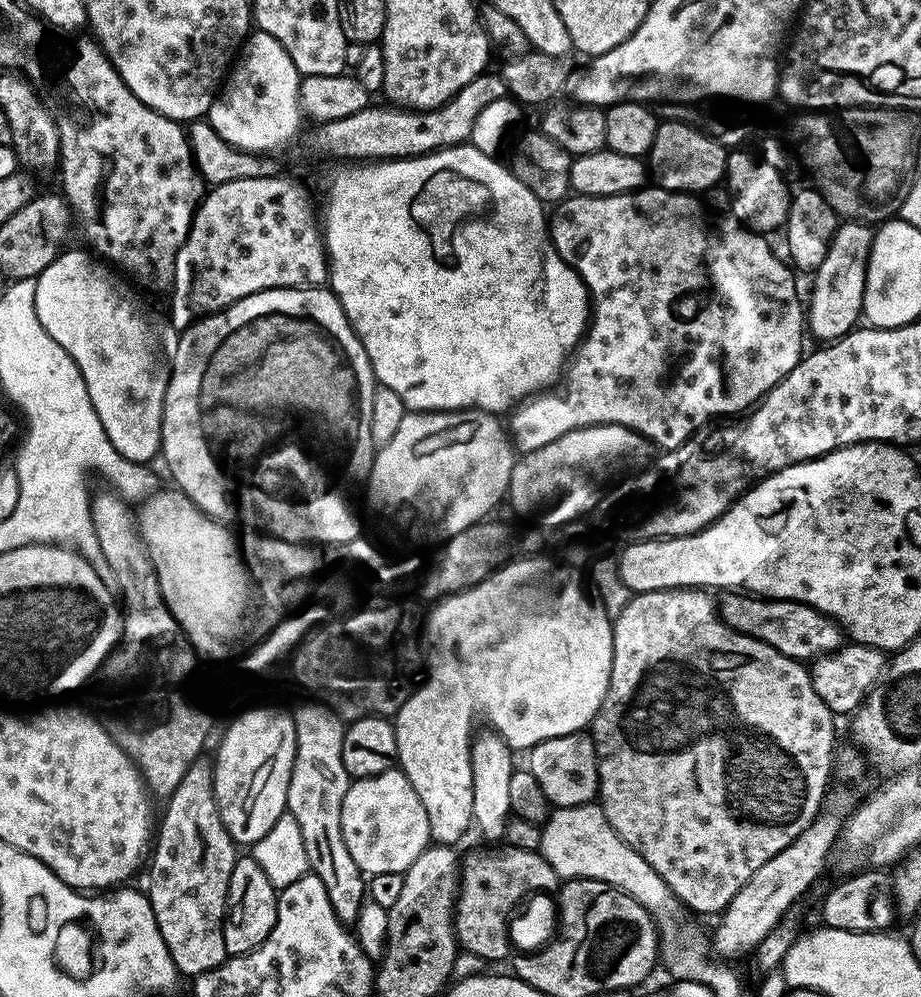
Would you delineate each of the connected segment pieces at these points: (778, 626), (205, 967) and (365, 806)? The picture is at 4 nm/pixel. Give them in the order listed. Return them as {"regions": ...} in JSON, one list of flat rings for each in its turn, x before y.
{"regions":[[[728,590,719,597,718,611,731,628,758,638,791,660,811,662,825,652,832,652,845,643,846,636,839,624,825,612,800,604,797,600,773,600,767,596]],[[201,758,195,760,190,766,190,770,186,770,186,774,182,774,182,782,178,782,178,786,174,790,172,796,167,797,164,808,164,817,159,817,158,831,154,836,154,847,150,852,150,864,152,860,152,869,148,872,148,888,146,887,146,895,150,906,154,910,154,918,158,922,158,930,162,934,162,938,166,942,166,946,170,950,170,958,174,962,177,973,181,977,195,978,204,972,214,970,220,964,228,959,229,954,226,950,226,942,224,941,224,903,226,902,226,894,228,893,228,883,230,882,230,870,234,870,234,862,238,858,238,846,230,838,230,834,226,830,226,826,220,817,220,811,216,805,214,798,214,774,212,773,212,764,207,759]],[[399,767,386,770,382,774,361,776,353,779,346,790,346,798,342,798,342,838,346,842,346,850,350,850,350,858,368,876,374,874,390,874,404,872,422,854,430,844,430,822,426,818,426,806,422,806,422,798,414,794,414,786,410,786,410,778,400,771]]]}

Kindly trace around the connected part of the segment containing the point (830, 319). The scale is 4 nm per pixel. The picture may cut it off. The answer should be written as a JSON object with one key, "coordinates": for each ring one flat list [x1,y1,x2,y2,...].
{"coordinates":[[844,222,837,227,834,238,830,242,830,250,822,262,822,266,816,269,812,284,812,297,806,300,806,328,809,333,817,336,820,342,839,340,841,336,851,332,861,323,864,311,864,287,866,286,866,270,868,269,868,255,872,249,874,232,867,224,859,222]]}

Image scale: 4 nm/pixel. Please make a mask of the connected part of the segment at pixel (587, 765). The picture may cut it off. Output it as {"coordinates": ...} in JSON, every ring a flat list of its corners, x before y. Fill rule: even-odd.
{"coordinates":[[571,732,558,738,543,740,527,753,527,767,538,778,538,783,546,794,549,805,556,808,591,804,597,799,600,790,596,751,591,735,584,732]]}

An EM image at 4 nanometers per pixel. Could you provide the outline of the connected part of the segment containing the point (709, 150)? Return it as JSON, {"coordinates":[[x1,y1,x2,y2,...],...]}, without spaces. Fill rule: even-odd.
{"coordinates":[[666,122,659,127,650,151,650,172,655,183,667,192,702,194,725,179,729,155,729,149,705,132,691,128,689,124]]}

